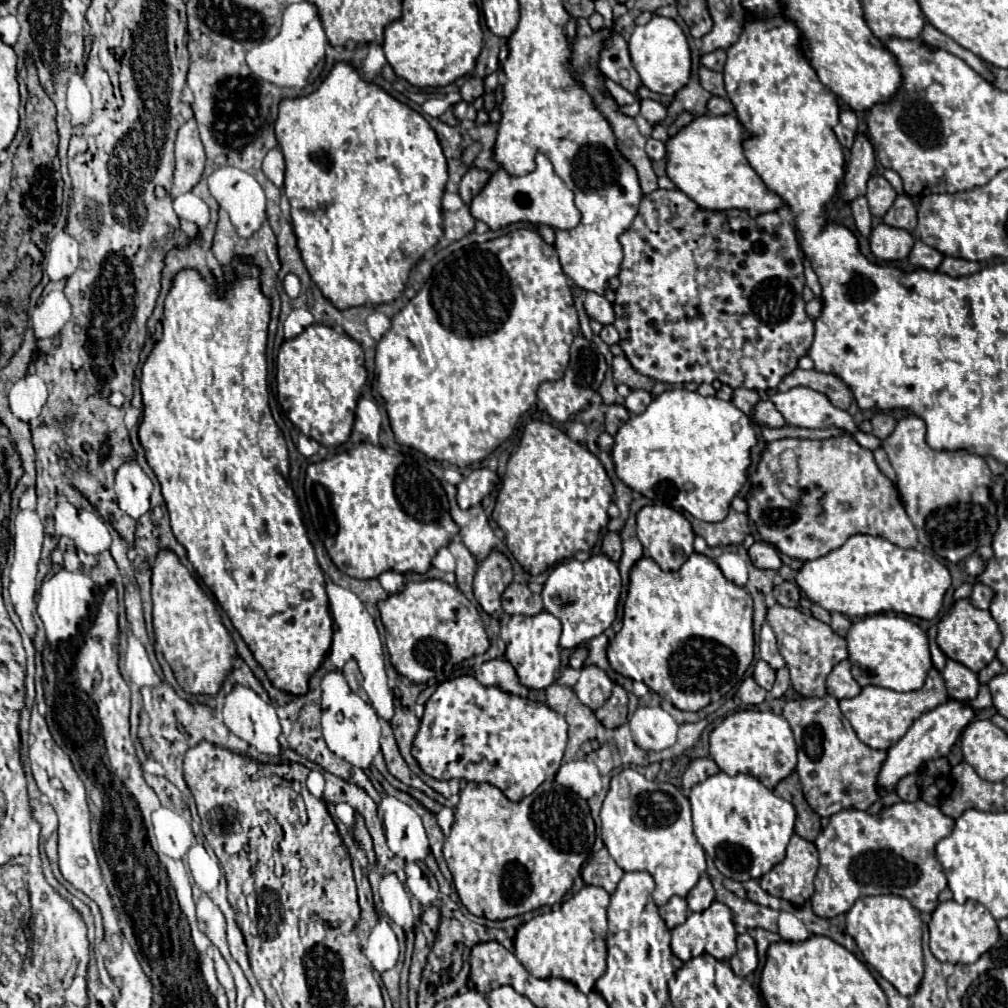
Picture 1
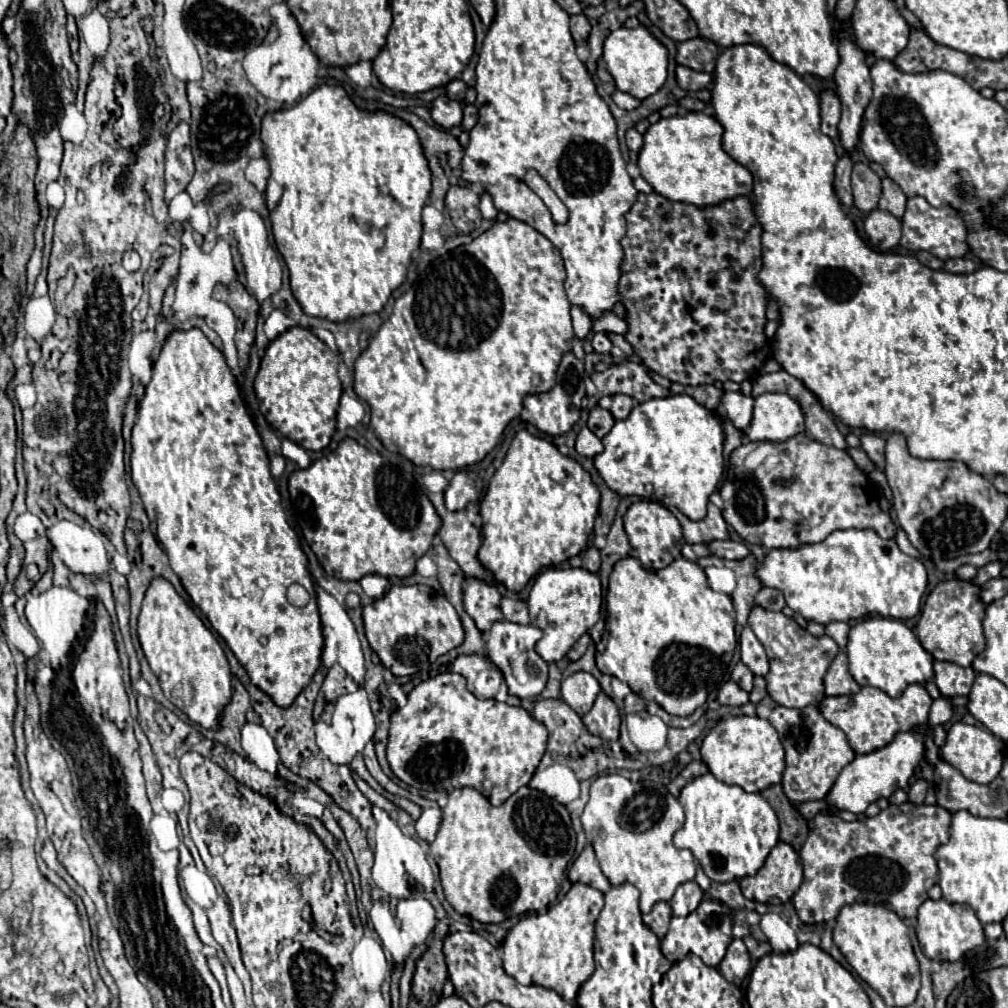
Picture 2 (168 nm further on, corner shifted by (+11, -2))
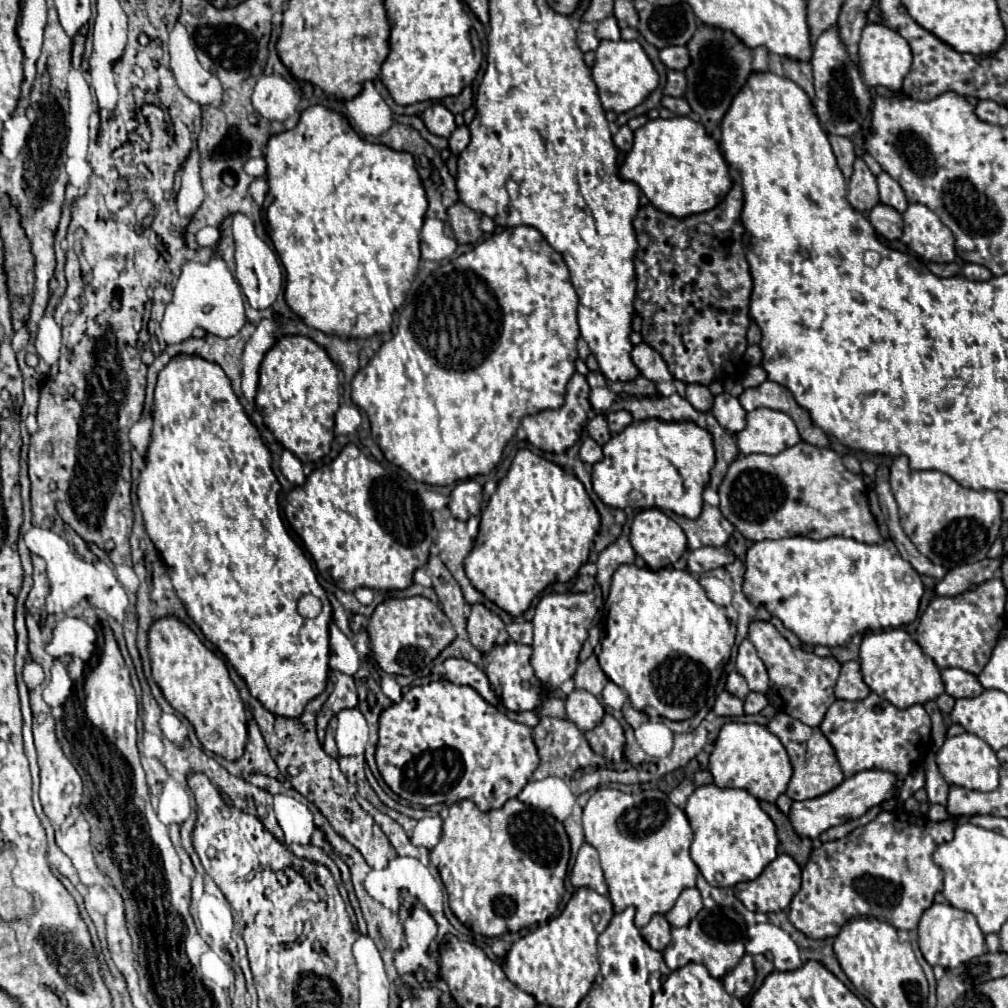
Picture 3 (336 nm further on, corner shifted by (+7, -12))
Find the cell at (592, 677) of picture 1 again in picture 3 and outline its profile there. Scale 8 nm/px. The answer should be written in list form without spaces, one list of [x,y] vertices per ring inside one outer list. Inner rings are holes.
[[[575,689],[567,697],[567,719],[573,721],[581,731],[589,731],[601,723],[605,715],[603,705],[589,691]]]

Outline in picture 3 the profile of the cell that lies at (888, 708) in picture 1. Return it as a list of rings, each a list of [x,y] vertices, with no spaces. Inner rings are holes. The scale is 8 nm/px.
[[[871,693],[867,699],[861,701],[835,699],[819,727],[833,745],[845,777],[867,769],[891,771],[897,777],[897,787],[903,785],[903,779],[915,767],[923,751],[925,739],[929,739],[931,735],[931,719],[925,713],[923,705],[895,709],[887,699],[881,699],[877,693]]]

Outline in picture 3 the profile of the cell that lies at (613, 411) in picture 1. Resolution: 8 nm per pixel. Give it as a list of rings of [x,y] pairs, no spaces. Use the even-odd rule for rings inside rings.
[[[595,415],[593,419],[589,419],[587,423],[587,433],[591,439],[595,439],[599,445],[607,443],[607,439],[611,439],[609,429],[607,429],[607,421],[603,415]]]

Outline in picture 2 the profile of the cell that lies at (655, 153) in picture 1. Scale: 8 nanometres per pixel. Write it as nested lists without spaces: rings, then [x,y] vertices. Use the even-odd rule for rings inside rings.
[[[637,129],[627,131],[627,147],[635,153],[639,153],[643,149],[643,135]]]

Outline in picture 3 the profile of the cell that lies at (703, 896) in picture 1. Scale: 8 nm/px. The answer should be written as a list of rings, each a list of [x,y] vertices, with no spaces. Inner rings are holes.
[[[685,889],[675,901],[673,909],[665,915],[671,927],[685,927],[703,909],[703,899],[697,889]]]

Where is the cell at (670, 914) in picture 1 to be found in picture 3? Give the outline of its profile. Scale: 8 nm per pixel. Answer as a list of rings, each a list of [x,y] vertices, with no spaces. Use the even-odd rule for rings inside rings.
[[[653,915],[651,921],[639,931],[641,931],[641,937],[655,951],[663,951],[667,947],[667,943],[671,941],[671,925],[667,923],[667,919],[663,915]]]

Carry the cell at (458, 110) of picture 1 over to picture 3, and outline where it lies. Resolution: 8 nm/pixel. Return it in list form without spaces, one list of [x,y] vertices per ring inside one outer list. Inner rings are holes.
[[[435,103],[423,111],[423,123],[425,127],[439,137],[449,137],[455,131],[455,119],[453,113],[447,111],[441,103]]]

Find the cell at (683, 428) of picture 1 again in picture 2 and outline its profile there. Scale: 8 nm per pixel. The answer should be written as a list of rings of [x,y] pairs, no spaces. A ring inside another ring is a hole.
[[[687,393],[667,395],[661,399],[651,399],[639,403],[631,415],[623,421],[615,421],[613,429],[603,437],[603,453],[595,455],[595,467],[607,485],[619,495],[637,495],[649,501],[659,501],[667,507],[679,509],[693,521],[701,521],[707,515],[709,497],[717,491],[719,481],[725,471],[723,443],[725,443],[723,421],[715,411],[699,405]]]

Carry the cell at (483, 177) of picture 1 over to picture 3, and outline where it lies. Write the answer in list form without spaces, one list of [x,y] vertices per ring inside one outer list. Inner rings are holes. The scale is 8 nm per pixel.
[[[457,201],[455,205],[447,209],[447,215],[449,215],[449,223],[459,245],[473,245],[477,243],[479,237],[483,237],[483,231],[479,229],[481,215],[469,209],[465,203]]]

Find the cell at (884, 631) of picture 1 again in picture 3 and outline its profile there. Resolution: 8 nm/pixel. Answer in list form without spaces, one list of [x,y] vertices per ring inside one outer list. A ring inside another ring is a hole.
[[[903,628],[886,629],[883,633],[865,635],[861,643],[859,663],[863,679],[871,687],[871,691],[899,709],[907,709],[917,703],[923,705],[927,701],[935,701],[945,691],[941,671],[937,669],[933,659],[921,651],[921,647]]]

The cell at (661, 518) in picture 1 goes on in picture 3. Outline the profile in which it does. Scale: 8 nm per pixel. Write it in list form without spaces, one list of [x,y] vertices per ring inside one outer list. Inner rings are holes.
[[[659,509],[641,511],[631,525],[631,545],[651,569],[663,569],[687,551],[683,529]]]

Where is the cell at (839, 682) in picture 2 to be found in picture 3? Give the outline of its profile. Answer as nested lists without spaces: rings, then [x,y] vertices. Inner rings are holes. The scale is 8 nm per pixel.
[[[859,661],[843,663],[837,685],[835,685],[835,697],[847,699],[847,701],[859,701],[859,699],[865,699],[869,693],[871,693],[871,689],[863,681]]]

